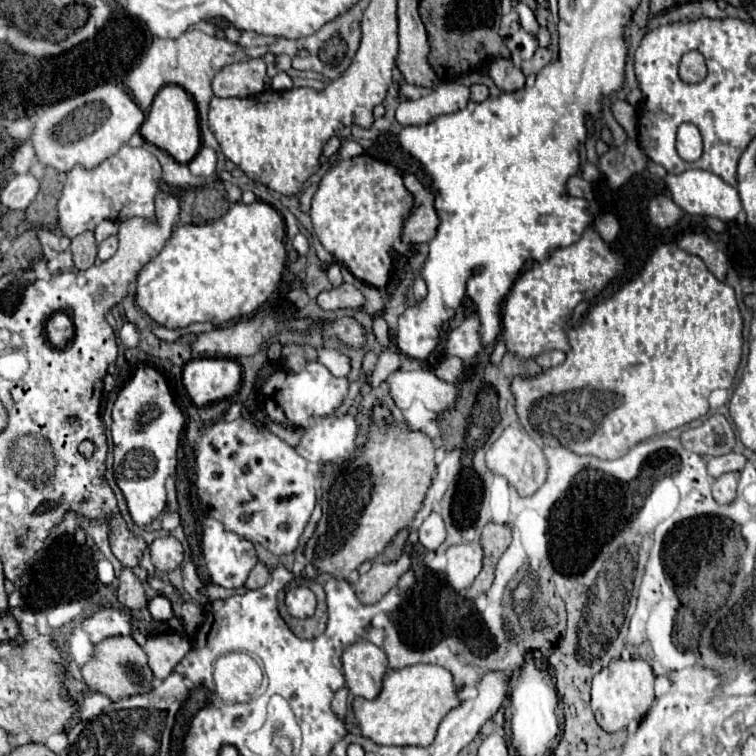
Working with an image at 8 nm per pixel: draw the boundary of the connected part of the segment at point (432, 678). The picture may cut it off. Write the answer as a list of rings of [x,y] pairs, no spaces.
[[[418,664],[418,666],[388,672],[382,678],[380,694],[374,700],[354,698],[352,710],[354,710],[354,718],[358,722],[360,734],[370,738],[376,744],[384,744],[384,746],[430,746],[434,742],[438,724],[454,706],[458,706],[458,702],[460,702],[458,688],[454,686],[452,674],[448,670],[444,670],[442,666],[432,666],[432,664]]]

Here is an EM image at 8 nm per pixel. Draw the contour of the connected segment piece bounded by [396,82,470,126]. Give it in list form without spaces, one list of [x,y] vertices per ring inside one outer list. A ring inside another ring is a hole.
[[[440,82],[428,96],[420,100],[402,100],[396,110],[400,124],[426,124],[440,114],[452,114],[466,108],[468,88],[456,82]]]

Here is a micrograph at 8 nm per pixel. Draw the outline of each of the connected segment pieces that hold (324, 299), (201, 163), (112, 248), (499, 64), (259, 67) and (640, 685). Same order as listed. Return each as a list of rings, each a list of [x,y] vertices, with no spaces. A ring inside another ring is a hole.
[[[342,284],[338,288],[332,288],[330,292],[322,292],[318,296],[318,304],[322,310],[336,310],[336,308],[362,310],[366,304],[366,298],[356,286]]]
[[[202,144],[200,152],[190,160],[188,166],[190,172],[196,176],[210,176],[216,170],[216,162],[218,162],[218,154],[210,146]]]
[[[110,236],[106,238],[102,244],[98,244],[98,258],[100,260],[108,260],[116,254],[116,248],[118,248],[118,236]]]
[[[494,60],[488,68],[488,76],[502,92],[516,92],[524,88],[526,77],[510,60]]]
[[[262,58],[230,64],[212,78],[212,94],[218,98],[250,98],[264,92],[266,64]]]
[[[614,658],[592,680],[592,710],[606,732],[626,728],[632,720],[642,718],[654,702],[654,672],[642,658]]]

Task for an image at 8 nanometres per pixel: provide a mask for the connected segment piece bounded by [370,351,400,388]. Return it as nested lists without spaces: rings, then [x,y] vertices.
[[[384,351],[378,356],[378,364],[370,376],[370,384],[376,388],[380,386],[392,372],[400,368],[400,354],[398,352]]]

